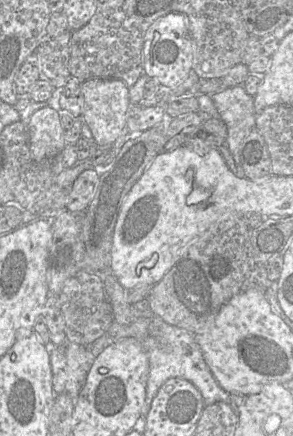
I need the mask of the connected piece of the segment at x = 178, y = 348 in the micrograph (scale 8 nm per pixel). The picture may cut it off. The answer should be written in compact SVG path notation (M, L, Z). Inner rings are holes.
M152 315L150 317L149 335L140 342L149 360L146 398L141 410L141 417L147 416L151 403L160 387L170 378L182 378L191 382L199 390L205 406L229 401L229 393L218 384L212 375L194 334L185 329L167 324L160 317Z

